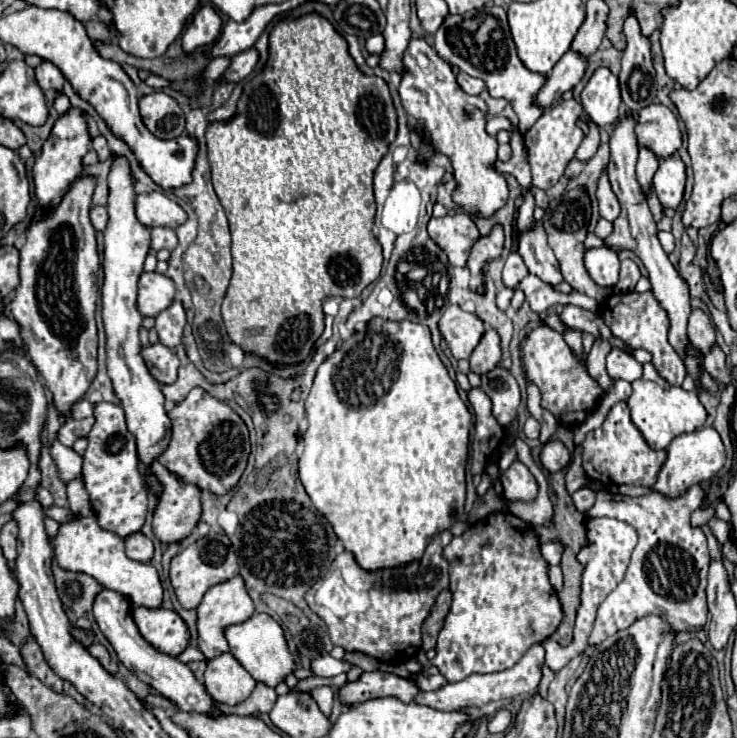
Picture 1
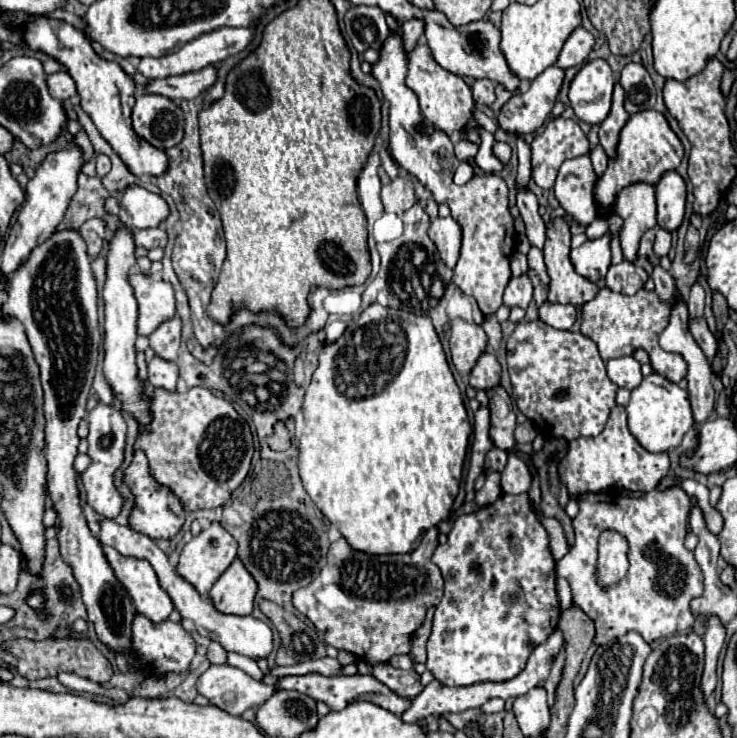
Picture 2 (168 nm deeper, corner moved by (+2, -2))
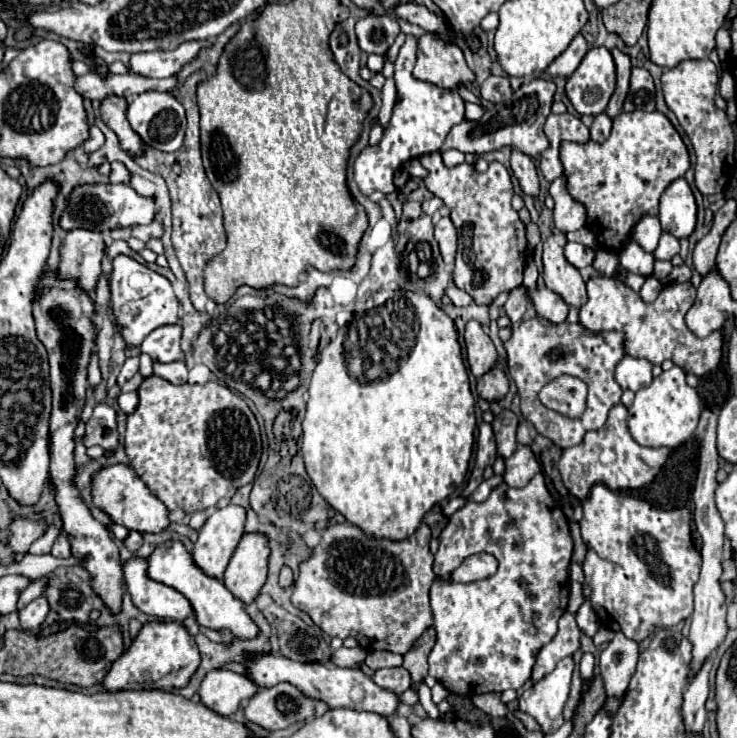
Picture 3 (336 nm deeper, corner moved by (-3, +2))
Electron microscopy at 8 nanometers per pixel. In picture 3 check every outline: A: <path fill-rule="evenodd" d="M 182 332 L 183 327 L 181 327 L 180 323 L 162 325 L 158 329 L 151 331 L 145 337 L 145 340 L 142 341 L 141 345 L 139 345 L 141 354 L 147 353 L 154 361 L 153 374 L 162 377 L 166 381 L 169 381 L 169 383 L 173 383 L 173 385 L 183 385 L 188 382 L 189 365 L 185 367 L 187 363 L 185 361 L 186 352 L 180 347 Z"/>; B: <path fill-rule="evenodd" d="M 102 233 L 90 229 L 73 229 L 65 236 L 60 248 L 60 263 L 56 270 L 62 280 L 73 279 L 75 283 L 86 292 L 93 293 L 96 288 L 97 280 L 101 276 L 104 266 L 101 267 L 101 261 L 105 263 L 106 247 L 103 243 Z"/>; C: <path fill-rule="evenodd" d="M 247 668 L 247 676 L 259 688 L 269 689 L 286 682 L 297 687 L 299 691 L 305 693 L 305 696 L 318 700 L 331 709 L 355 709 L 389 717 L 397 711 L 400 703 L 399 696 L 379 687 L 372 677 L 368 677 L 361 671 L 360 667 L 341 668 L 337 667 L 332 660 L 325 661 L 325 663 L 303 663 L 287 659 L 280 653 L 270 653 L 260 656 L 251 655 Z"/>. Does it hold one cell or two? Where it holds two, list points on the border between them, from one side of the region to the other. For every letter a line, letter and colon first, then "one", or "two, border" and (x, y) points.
A: two, border (184, 360), (169, 362), (154, 362)
B: one
C: one

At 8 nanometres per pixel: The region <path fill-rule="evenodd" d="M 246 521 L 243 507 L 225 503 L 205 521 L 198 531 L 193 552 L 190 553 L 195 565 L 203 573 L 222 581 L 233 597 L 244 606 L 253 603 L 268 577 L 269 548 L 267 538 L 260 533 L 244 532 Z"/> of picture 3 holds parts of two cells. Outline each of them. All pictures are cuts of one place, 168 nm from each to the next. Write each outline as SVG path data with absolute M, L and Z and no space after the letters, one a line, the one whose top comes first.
M230 502L223 504L208 517L203 527L198 531L199 537L194 542L193 552L190 553L195 565L202 569L203 573L222 581L229 560L241 542L241 537L243 537L245 521L243 507L232 505Z
M246 533L224 571L223 585L244 606L253 603L268 577L269 548L260 533Z

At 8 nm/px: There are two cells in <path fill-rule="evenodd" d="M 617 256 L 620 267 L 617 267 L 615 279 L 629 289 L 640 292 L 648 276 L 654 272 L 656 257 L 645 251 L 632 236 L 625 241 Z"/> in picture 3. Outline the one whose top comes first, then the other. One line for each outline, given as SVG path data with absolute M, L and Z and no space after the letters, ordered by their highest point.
M632 236L625 241L621 251L618 253L619 264L626 272L636 273L641 276L650 276L654 272L654 261L656 257L635 242Z
M622 266L617 267L615 275L615 279L617 281L620 281L620 283L623 283L623 285L626 285L629 289L636 292L641 291L641 288L643 287L645 281L647 281L647 278L648 276L641 276L636 273L626 272Z

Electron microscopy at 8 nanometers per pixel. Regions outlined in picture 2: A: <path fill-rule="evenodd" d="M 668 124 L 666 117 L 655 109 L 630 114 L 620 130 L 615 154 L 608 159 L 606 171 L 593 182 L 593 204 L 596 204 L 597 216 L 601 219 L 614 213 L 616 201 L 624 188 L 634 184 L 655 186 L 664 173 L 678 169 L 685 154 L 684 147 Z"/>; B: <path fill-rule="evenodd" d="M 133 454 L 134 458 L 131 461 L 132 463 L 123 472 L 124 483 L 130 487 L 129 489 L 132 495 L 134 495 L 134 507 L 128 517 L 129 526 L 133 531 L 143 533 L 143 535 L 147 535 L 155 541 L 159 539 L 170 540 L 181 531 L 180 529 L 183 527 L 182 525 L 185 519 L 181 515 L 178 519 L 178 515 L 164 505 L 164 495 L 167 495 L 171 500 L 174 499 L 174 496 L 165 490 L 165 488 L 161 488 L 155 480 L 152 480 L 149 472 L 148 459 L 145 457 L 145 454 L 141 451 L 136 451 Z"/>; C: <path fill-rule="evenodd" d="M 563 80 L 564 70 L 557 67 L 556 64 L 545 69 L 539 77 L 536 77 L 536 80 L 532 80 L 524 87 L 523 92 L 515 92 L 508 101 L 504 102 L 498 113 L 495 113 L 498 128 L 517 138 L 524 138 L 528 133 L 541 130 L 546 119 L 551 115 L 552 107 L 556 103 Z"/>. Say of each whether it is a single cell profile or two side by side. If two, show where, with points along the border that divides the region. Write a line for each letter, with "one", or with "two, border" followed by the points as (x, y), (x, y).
A: one
B: one
C: one

